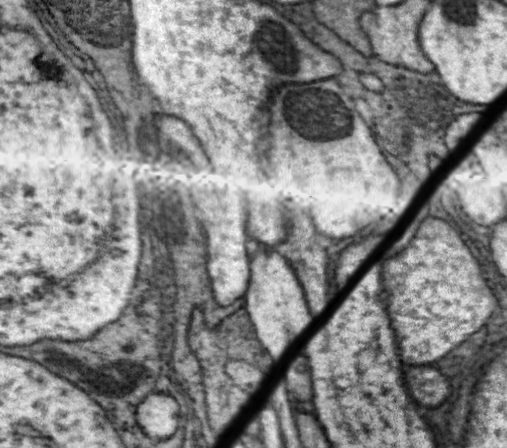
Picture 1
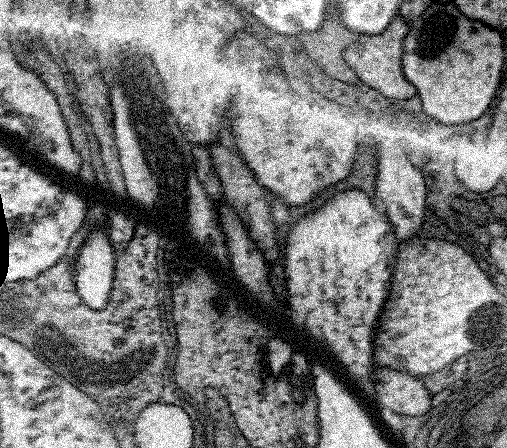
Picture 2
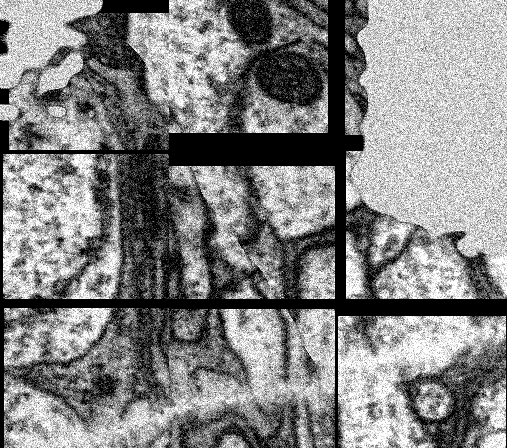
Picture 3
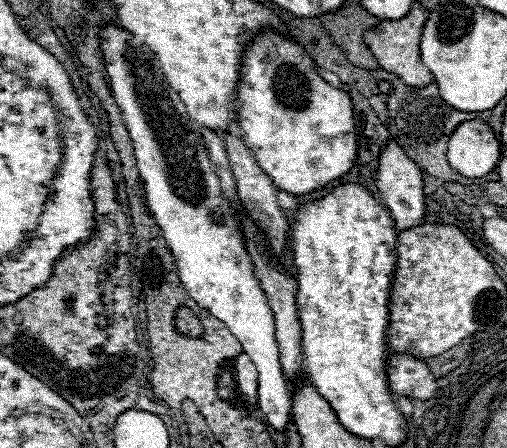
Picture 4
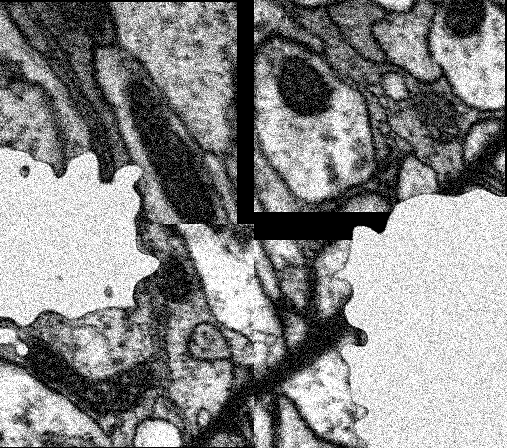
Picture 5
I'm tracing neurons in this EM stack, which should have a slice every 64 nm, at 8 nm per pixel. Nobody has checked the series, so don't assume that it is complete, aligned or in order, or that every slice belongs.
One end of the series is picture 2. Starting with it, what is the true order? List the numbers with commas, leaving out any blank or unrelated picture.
2, 4, 5, 1, 3

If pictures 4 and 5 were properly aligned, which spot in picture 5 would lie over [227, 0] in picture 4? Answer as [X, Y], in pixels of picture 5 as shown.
[217, 8]

